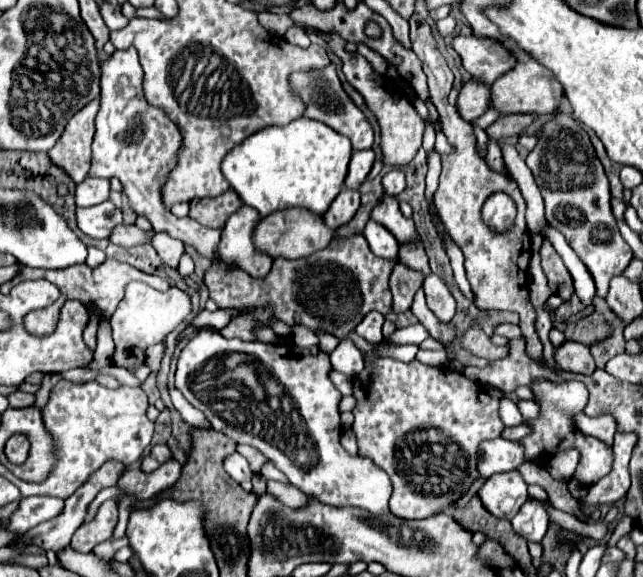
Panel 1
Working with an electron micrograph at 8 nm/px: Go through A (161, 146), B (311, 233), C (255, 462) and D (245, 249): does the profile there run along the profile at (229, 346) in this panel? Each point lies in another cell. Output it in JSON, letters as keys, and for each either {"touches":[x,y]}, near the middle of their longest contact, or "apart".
{"A":"apart","B":"apart","C":{"touches":[255,448]},"D":"apart"}

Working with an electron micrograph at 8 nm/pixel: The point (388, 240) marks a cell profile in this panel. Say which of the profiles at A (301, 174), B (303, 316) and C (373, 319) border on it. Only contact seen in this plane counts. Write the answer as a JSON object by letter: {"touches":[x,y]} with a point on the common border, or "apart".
{"A":"apart","B":{"touches":[373,252]},"C":"apart"}

